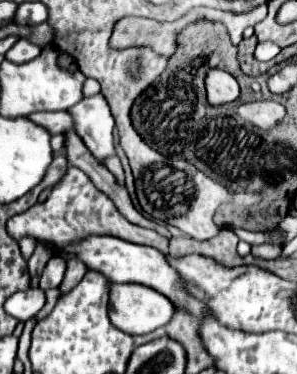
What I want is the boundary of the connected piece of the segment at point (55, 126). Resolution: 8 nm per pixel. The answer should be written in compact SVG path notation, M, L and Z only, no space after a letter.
M37 112L37 114L29 114L27 118L37 126L49 130L49 134L61 134L73 128L73 120L69 112Z

